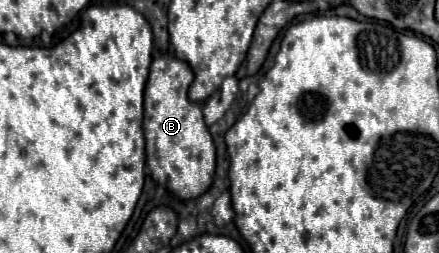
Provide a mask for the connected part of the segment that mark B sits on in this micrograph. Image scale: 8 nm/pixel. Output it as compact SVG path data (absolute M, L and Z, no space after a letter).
M159 52L153 58L145 86L143 132L147 144L147 168L153 180L167 180L167 188L181 200L203 194L211 186L215 172L215 146L203 120L201 104L187 98L191 82L193 72L185 60Z

